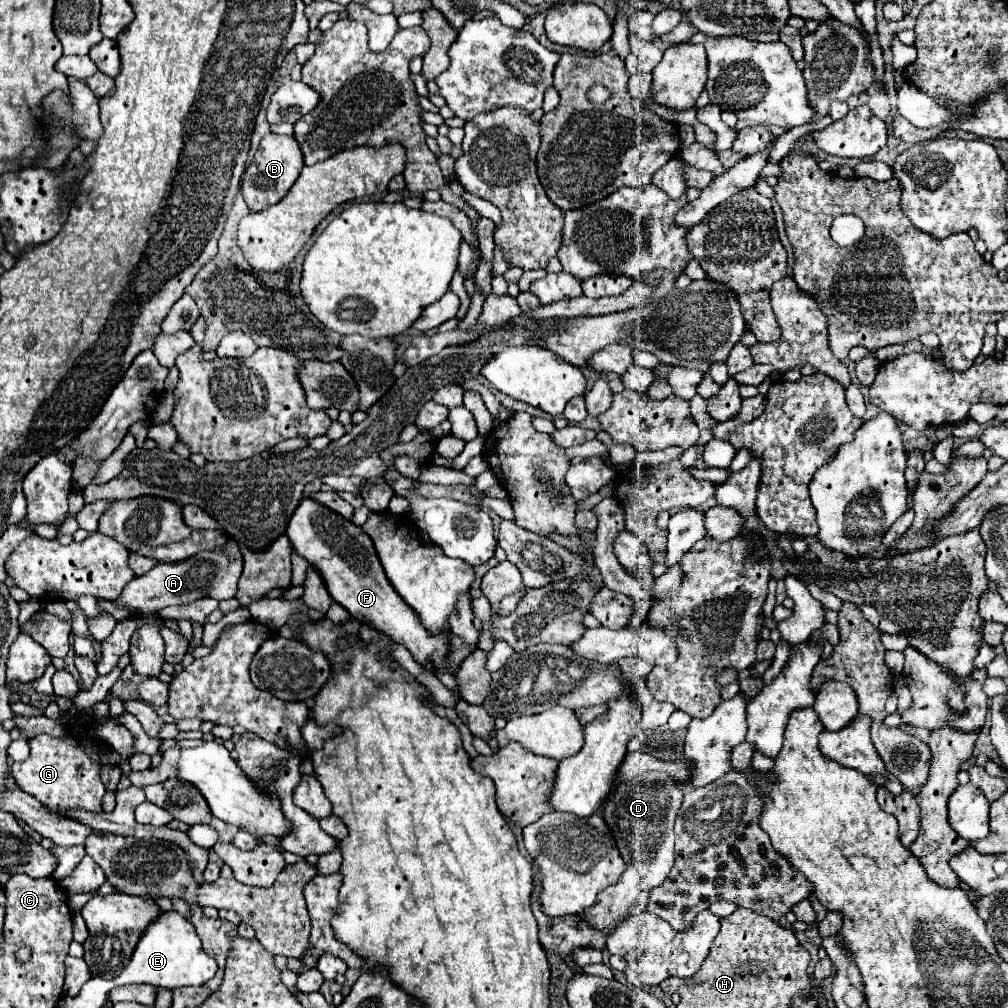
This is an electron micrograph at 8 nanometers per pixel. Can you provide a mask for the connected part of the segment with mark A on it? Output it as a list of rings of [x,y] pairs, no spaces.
[[[228,538],[228,542],[222,548],[200,550],[198,554],[180,562],[156,562],[152,570],[148,570],[142,576],[136,576],[130,584],[124,586],[124,592],[120,594],[120,600],[116,600],[116,604],[128,606],[130,610],[134,610],[132,614],[136,612],[144,614],[144,612],[158,612],[174,604],[190,604],[200,598],[228,600],[236,594],[236,584],[242,574],[242,564],[244,562],[238,542],[234,538]]]

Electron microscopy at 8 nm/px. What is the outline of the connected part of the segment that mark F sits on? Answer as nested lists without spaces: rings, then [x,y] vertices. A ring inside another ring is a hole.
[[[304,496],[288,522],[286,536],[290,538],[296,554],[322,576],[334,602],[344,606],[352,618],[360,622],[364,620],[368,626],[406,646],[418,664],[424,664],[424,660],[430,658],[434,668],[452,672],[452,668],[444,662],[448,654],[448,636],[428,636],[428,632],[424,632],[422,624],[416,620],[416,612],[412,612],[412,608],[408,608],[408,604],[396,596],[392,584],[388,584],[372,540],[362,532],[360,526],[344,520],[344,516],[332,512],[324,504]]]

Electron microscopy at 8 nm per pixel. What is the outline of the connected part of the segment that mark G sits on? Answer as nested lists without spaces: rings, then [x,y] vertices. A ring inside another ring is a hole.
[[[76,714],[68,718],[68,726],[62,736],[38,734],[30,738],[30,756],[20,764],[12,764],[12,776],[20,790],[26,790],[42,806],[46,806],[52,814],[64,818],[68,810],[80,808],[88,812],[102,812],[102,796],[106,794],[106,786],[102,782],[102,764],[94,762],[86,750],[80,746],[82,740],[88,738],[88,728],[94,728],[96,718],[88,714]]]

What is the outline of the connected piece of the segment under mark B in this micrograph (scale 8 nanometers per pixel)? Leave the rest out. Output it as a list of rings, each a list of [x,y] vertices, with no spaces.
[[[274,132],[266,134],[254,154],[252,164],[246,168],[244,180],[242,180],[242,196],[248,208],[252,212],[260,212],[266,206],[280,202],[286,196],[286,192],[292,188],[296,178],[300,176],[302,168],[304,168],[304,158],[302,158],[300,144],[296,142],[294,136],[282,136]]]

